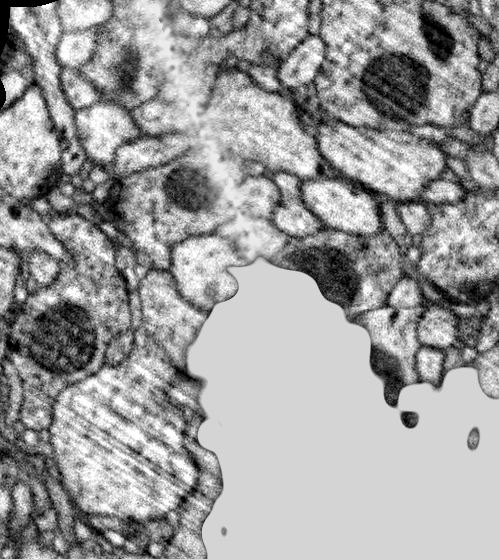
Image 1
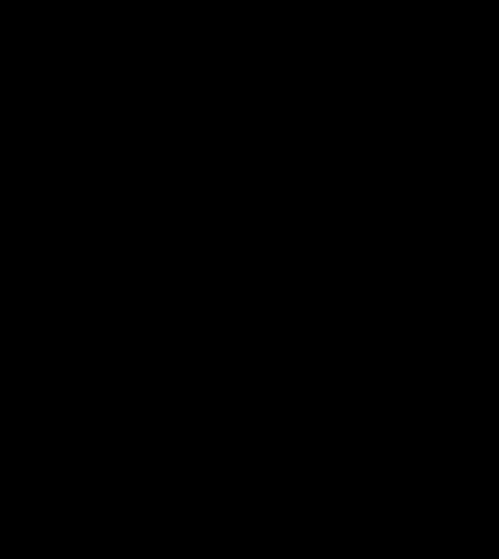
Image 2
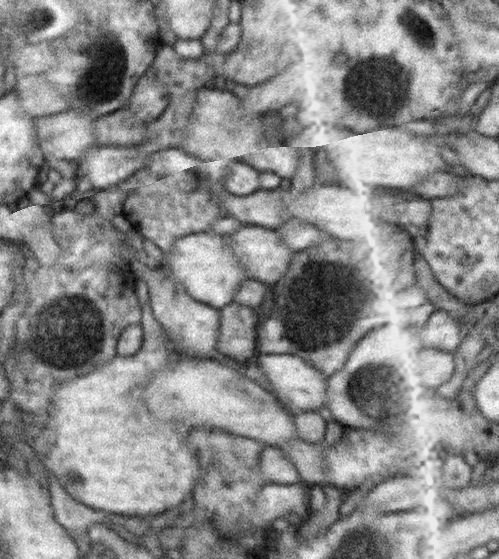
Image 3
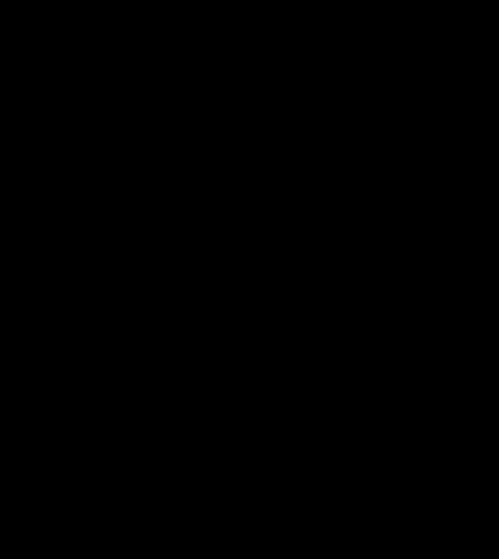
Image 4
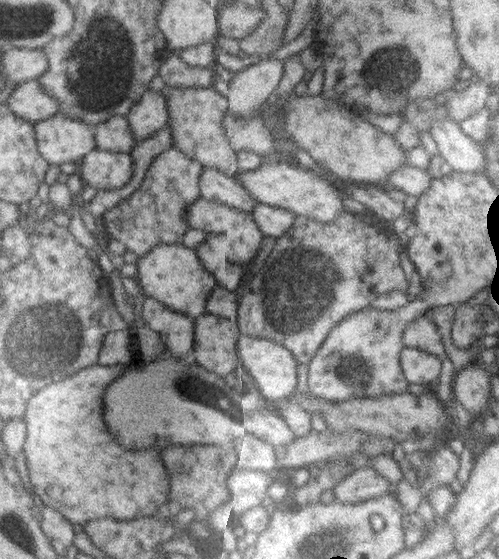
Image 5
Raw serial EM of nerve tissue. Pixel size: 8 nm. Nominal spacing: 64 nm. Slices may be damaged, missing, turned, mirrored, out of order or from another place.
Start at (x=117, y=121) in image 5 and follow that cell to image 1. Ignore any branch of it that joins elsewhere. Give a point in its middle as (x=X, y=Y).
(x=155, y=118)

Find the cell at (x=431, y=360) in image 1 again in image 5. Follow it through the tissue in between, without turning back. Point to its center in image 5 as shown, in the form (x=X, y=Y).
(x=423, y=368)

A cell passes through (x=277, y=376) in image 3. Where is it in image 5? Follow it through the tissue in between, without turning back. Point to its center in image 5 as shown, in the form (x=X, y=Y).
(x=276, y=369)

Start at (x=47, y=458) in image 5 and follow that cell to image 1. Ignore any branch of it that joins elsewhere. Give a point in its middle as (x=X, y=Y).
(x=119, y=444)

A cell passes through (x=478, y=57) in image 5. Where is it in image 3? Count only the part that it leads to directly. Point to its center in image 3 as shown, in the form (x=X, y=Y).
(x=481, y=46)

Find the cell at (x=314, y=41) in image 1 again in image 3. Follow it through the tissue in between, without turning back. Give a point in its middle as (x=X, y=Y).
(x=262, y=101)

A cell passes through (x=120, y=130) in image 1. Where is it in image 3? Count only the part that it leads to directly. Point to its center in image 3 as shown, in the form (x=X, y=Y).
(x=69, y=136)

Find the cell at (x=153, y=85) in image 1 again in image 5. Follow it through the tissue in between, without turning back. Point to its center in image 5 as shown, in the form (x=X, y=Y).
(x=102, y=68)

